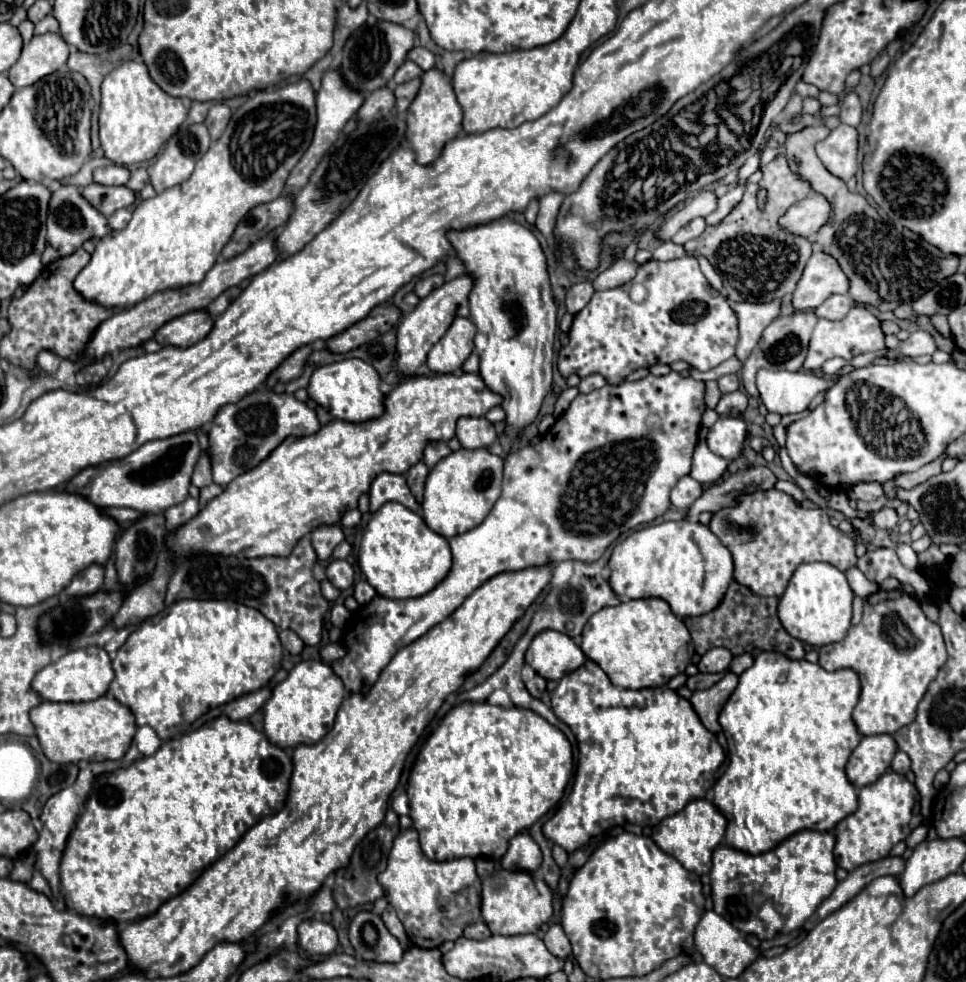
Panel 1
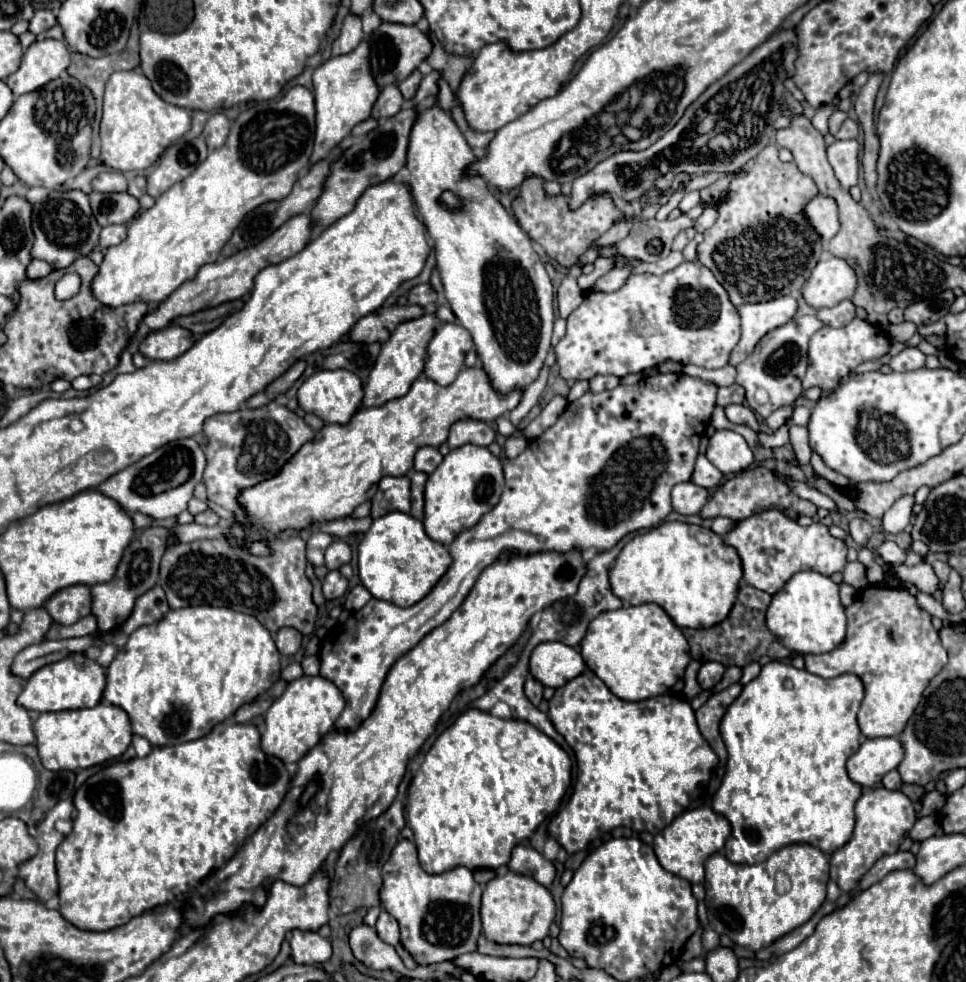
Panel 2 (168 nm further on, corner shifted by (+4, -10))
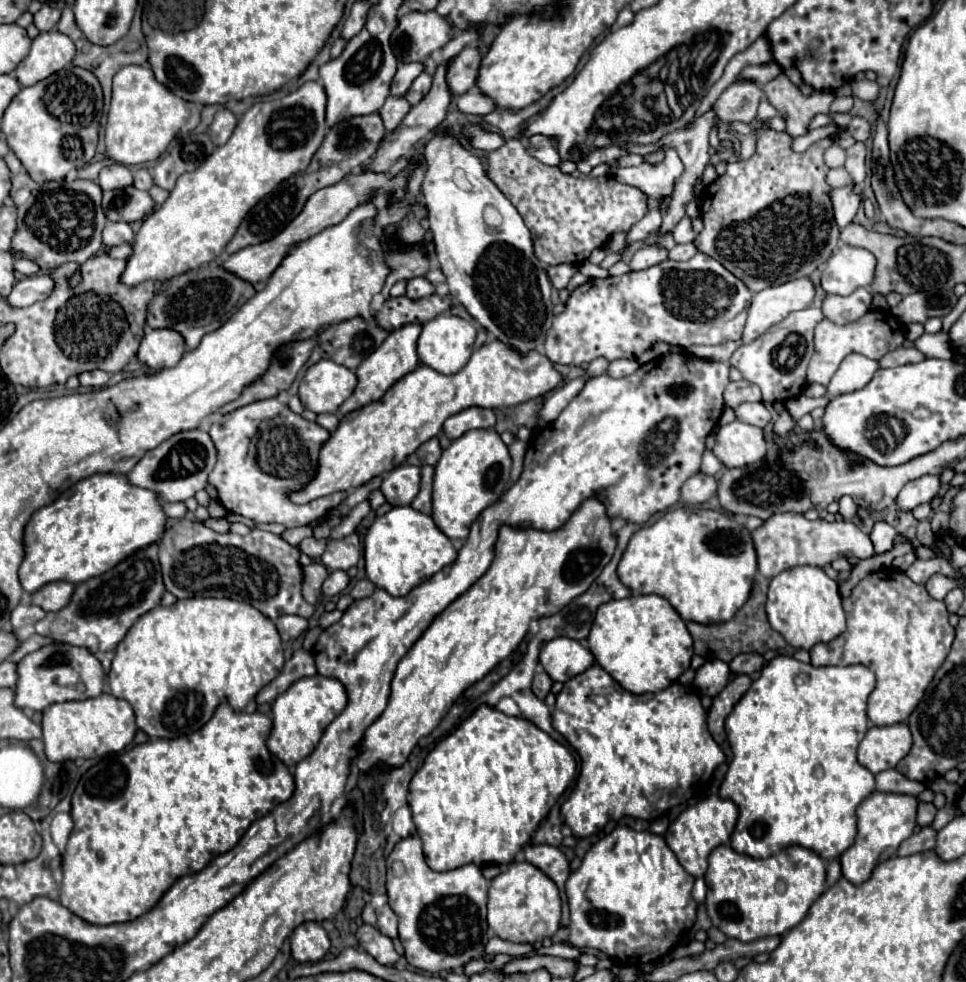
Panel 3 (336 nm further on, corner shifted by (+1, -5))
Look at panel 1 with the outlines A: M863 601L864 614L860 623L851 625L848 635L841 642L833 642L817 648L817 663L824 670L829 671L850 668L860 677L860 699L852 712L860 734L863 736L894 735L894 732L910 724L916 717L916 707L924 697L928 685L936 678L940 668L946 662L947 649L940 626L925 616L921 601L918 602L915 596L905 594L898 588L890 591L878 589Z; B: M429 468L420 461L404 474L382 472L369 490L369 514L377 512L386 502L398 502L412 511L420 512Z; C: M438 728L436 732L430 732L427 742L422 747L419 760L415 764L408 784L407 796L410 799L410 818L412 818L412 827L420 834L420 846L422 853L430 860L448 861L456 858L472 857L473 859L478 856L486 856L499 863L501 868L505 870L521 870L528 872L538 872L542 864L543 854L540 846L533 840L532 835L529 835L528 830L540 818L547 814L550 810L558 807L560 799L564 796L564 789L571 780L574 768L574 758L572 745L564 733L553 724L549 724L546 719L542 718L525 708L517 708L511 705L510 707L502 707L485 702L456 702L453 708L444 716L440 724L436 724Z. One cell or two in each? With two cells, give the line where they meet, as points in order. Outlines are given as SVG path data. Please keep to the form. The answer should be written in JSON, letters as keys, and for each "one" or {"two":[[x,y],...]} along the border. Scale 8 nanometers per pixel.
{"A":"one","B":{"two":[[405,475],[407,486],[419,505]]},"C":{"two":[[527,831],[521,830],[509,841],[508,847],[499,862]]}}

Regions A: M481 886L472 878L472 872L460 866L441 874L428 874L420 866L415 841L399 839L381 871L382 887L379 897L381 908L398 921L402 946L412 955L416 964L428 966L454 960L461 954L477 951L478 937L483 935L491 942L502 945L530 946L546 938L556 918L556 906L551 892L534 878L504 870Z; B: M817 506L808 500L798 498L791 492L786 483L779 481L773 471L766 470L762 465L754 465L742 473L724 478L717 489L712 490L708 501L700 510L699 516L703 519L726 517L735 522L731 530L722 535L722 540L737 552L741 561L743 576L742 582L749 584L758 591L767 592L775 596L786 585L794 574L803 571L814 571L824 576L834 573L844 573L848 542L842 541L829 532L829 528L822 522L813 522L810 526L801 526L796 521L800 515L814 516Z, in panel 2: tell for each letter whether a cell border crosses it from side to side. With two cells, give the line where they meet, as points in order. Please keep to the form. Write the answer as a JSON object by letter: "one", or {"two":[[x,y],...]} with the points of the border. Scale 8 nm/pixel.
{"A":{"two":[[483,886],[479,909],[480,925],[483,934]]},"B":{"two":[[795,520],[783,511],[770,507],[752,513],[735,523]]}}

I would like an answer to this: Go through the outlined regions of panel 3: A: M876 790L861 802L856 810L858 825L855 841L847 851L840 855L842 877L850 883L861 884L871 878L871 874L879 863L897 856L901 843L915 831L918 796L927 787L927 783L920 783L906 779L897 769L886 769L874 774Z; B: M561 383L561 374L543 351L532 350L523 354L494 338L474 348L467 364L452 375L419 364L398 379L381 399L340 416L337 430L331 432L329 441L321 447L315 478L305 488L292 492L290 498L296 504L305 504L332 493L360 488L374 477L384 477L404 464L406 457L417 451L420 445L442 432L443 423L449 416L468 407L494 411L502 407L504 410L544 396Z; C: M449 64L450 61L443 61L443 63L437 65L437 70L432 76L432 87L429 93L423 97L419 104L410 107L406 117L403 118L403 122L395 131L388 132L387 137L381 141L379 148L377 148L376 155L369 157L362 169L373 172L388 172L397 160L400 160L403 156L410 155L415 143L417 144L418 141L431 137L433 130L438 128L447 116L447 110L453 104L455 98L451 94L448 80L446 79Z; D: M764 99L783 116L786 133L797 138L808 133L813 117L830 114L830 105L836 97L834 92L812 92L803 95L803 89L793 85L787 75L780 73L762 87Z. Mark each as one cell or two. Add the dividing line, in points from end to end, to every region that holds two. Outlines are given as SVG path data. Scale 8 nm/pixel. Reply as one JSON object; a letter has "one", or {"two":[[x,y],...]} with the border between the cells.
{"A":{"two":[[875,790],[912,794],[917,797]]},"B":"one","C":"one","D":"one"}

